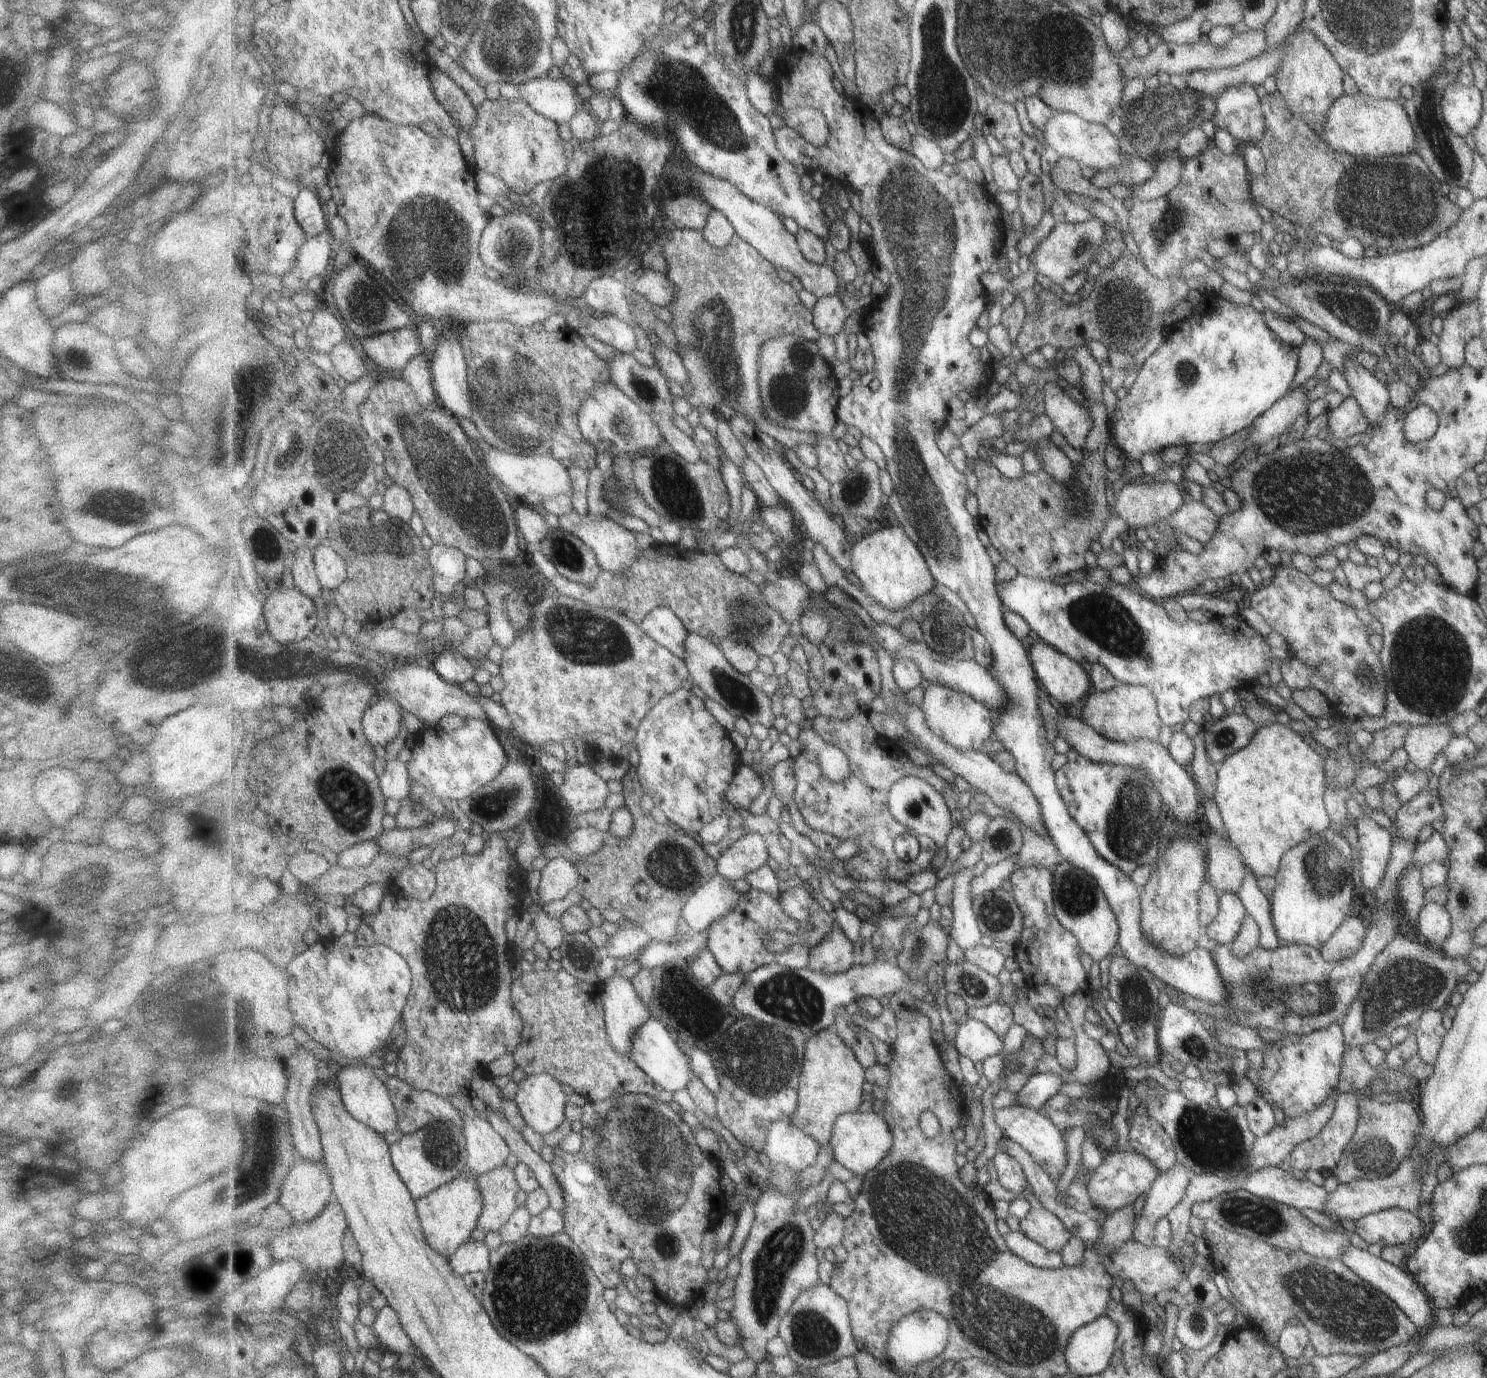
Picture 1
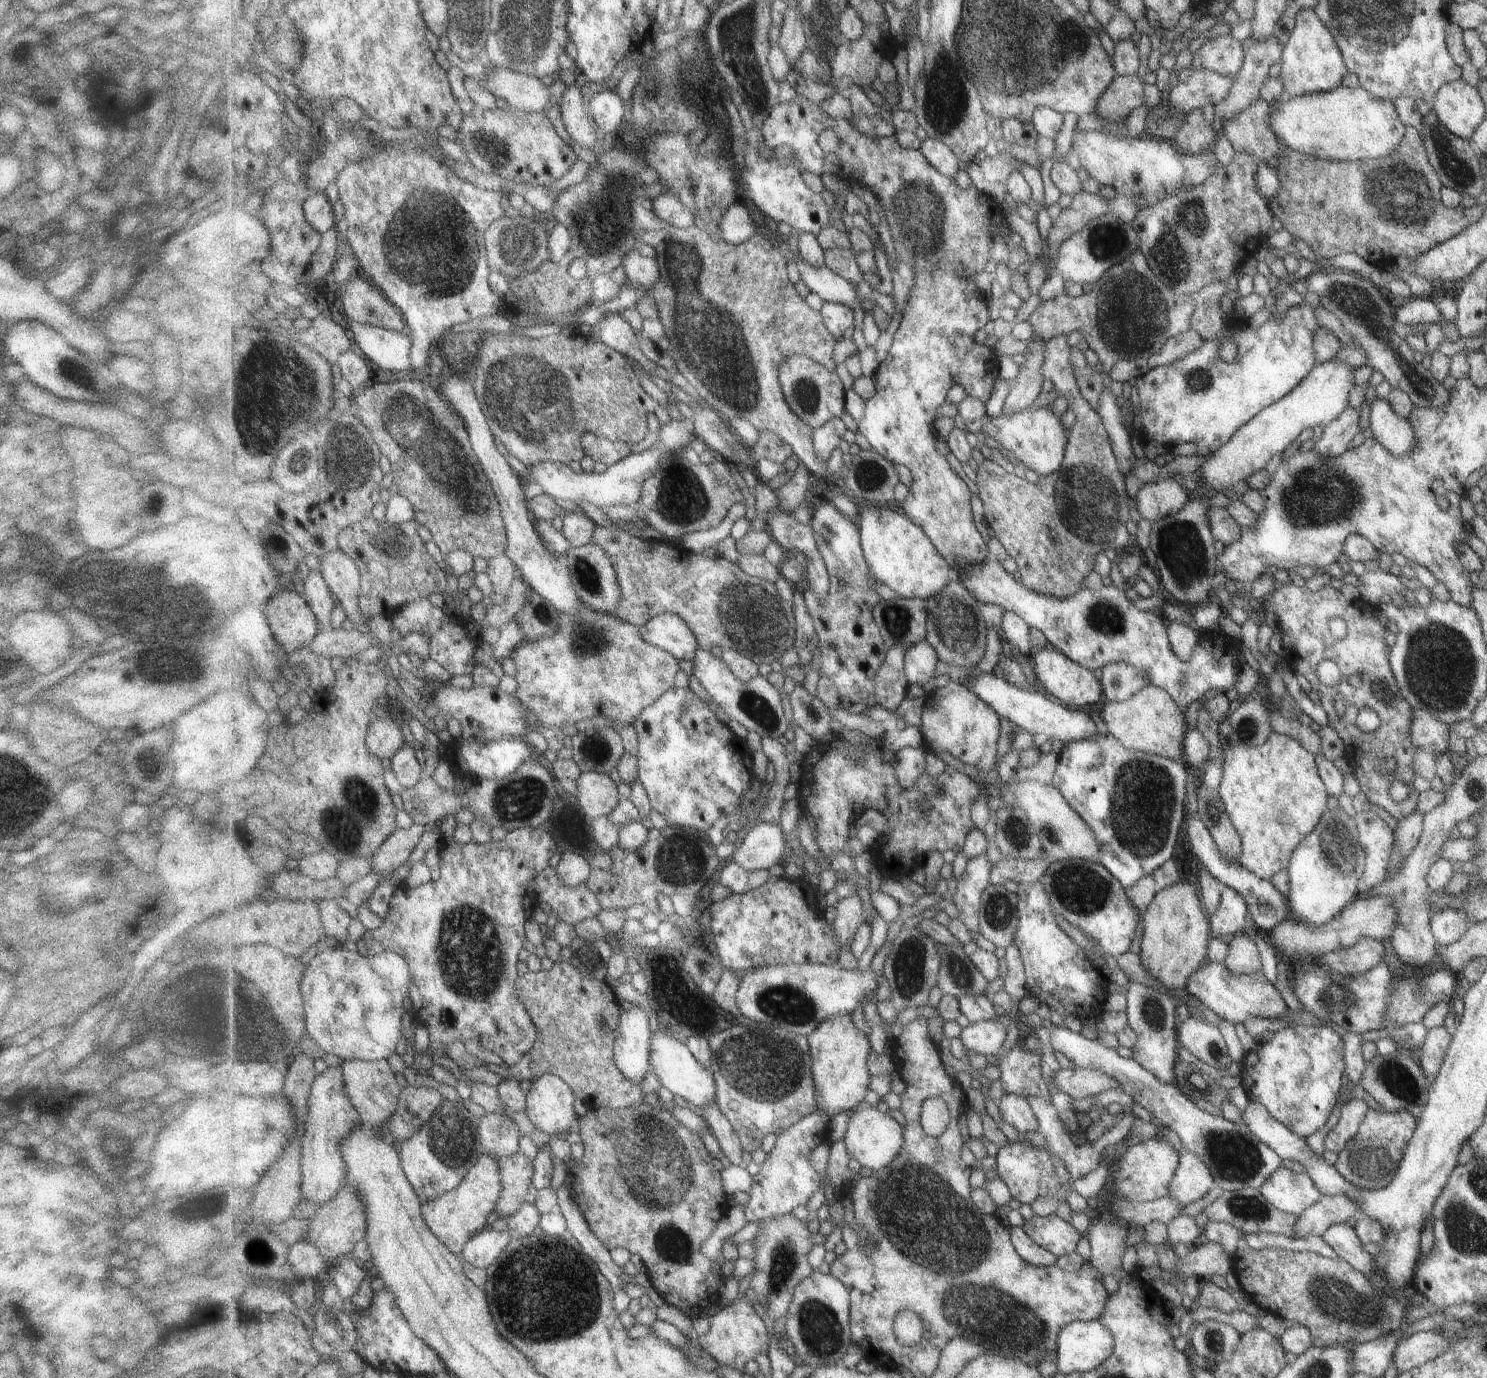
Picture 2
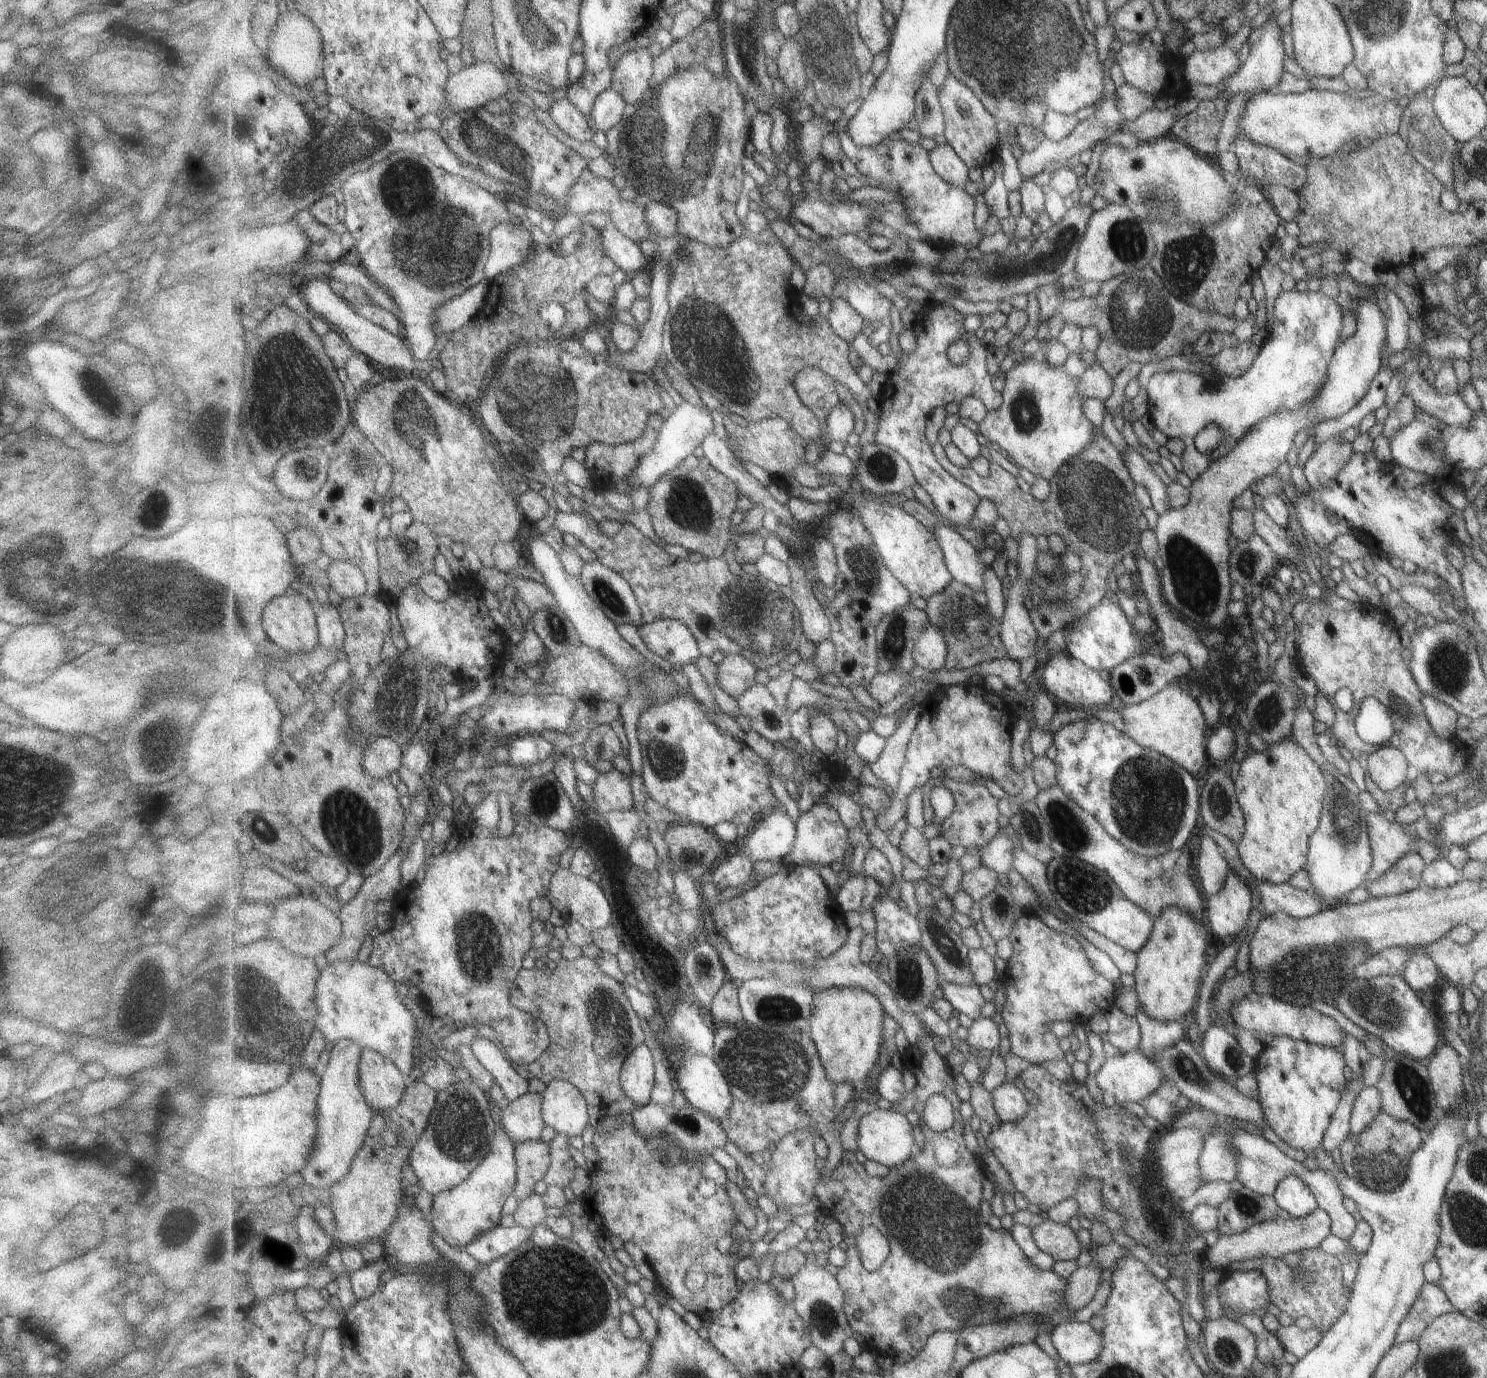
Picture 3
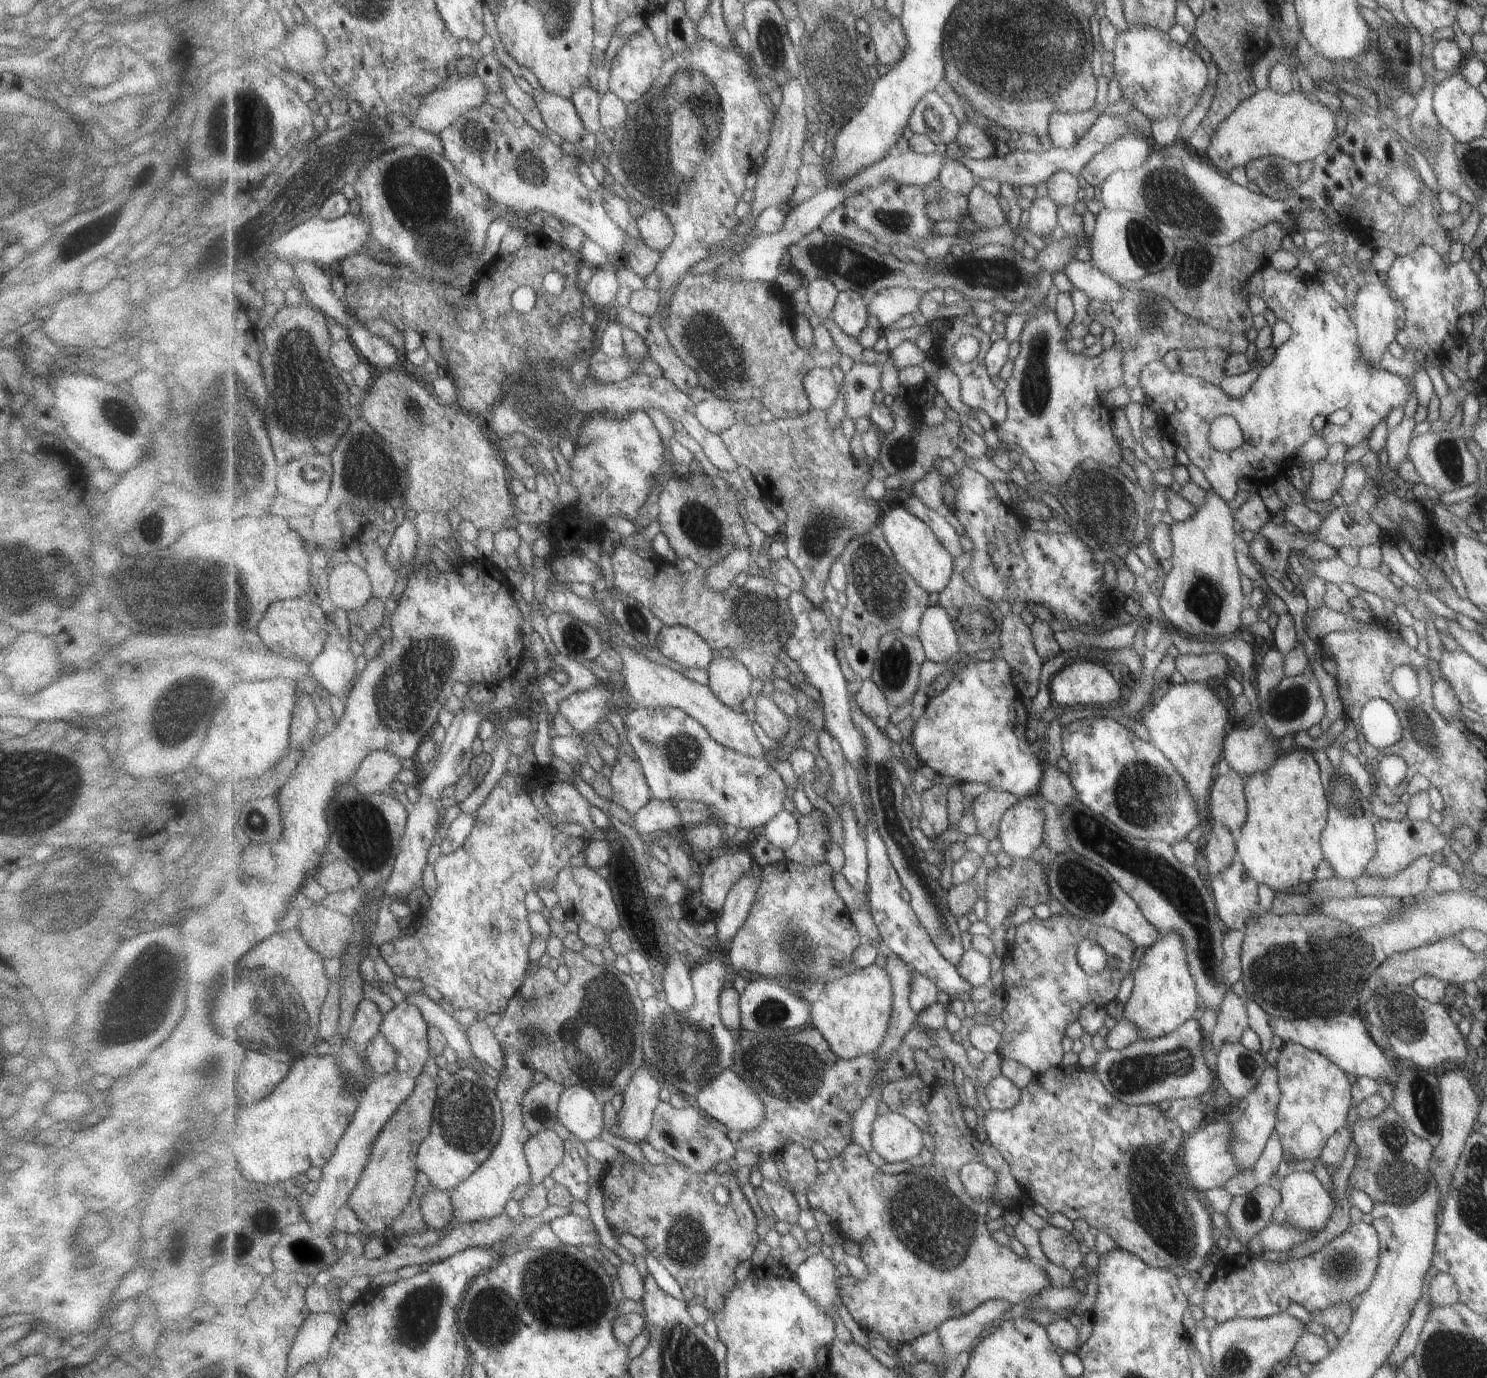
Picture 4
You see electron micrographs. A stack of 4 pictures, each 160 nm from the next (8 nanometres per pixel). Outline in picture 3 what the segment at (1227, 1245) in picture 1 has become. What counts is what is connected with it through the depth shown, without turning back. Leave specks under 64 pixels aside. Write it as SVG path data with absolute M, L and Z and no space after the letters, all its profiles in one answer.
M1318 1247L1311 1249L1299 1250L1298 1252L1302 1258L1293 1267L1285 1264L1285 1258L1279 1256L1279 1258L1271 1258L1271 1256L1261 1256L1261 1267L1259 1274L1263 1276L1263 1280L1267 1282L1267 1300L1269 1304L1277 1307L1279 1312L1284 1312L1291 1318L1295 1317L1307 1317L1314 1325L1314 1329L1318 1330L1321 1334L1327 1331L1338 1319L1343 1310L1347 1306L1347 1300L1349 1300L1349 1291L1347 1287L1343 1287L1341 1262L1337 1256L1330 1256L1325 1252L1322 1252Z

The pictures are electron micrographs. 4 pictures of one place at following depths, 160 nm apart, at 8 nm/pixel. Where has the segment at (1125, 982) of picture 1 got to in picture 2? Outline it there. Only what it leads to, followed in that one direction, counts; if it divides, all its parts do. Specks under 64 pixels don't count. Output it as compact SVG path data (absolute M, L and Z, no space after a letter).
M1128 981L1126 987L1126 1026L1136 1034L1135 1044L1131 1048L1131 1058L1150 1072L1159 1082L1171 1083L1173 1065L1176 1060L1178 1042L1176 1039L1177 1017L1175 1006L1181 1004L1177 997L1171 997L1149 988L1141 983Z

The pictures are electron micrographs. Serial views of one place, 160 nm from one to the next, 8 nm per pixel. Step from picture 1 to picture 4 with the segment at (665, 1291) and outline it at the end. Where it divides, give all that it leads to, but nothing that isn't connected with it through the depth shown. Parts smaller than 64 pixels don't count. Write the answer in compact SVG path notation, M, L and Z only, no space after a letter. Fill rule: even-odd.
M620 1152L616 1157L616 1160L608 1165L607 1174L602 1176L601 1180L603 1182L603 1197L605 1198L605 1219L607 1220L608 1226L611 1229L618 1228L623 1233L631 1233L638 1236L640 1239L643 1239L643 1242L648 1248L648 1252L653 1254L660 1264L671 1274L671 1276L673 1276L673 1278L675 1278L682 1289L684 1300L687 1301L689 1305L700 1304L713 1312L721 1311L722 1308L726 1306L727 1295L729 1295L730 1292L734 1290L735 1286L737 1286L738 1280L736 1279L735 1274L737 1267L741 1262L754 1258L758 1253L756 1249L758 1249L757 1244L759 1242L759 1236L757 1235L757 1218L755 1218L755 1210L753 1210L751 1200L749 1200L749 1197L751 1196L745 1196L745 1194L743 1194L743 1188L741 1188L742 1184L738 1180L736 1170L730 1168L723 1173L715 1171L711 1173L697 1173L679 1161L668 1161L664 1164L657 1163L656 1165L648 1162L646 1164L641 1164L634 1161L634 1164L631 1164L629 1158ZM717 1186L723 1186L729 1190L731 1201L725 1206L719 1204L713 1197L713 1190L715 1190Z

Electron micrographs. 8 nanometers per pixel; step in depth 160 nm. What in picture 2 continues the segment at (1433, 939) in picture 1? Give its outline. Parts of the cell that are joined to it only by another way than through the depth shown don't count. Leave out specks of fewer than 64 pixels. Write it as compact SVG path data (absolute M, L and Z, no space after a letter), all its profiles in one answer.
M1450 908L1439 913L1431 911L1428 918L1428 927L1437 945L1446 945L1455 942L1469 928L1464 914Z

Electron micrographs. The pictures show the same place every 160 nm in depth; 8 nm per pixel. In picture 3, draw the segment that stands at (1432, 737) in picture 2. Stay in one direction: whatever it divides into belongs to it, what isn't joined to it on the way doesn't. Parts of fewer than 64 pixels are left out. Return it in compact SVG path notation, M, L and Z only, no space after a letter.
M1429 695L1422 696L1421 706L1423 706L1424 718L1427 719L1434 735L1441 738L1455 736L1458 714L1452 708Z

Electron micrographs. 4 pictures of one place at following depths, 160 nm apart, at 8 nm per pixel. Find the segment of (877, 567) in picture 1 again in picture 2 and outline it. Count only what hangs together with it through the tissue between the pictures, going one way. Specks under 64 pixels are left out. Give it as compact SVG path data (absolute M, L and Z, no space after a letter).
M873 505L859 510L863 554L878 582L886 584L899 597L925 599L939 594L953 576L953 567L939 552L927 533L915 524L906 513L897 514L887 506Z

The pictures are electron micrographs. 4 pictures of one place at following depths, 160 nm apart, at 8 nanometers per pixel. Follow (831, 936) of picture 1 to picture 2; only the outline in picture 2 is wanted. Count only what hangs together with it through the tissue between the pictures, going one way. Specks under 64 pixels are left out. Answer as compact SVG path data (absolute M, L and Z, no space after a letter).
M857 893L839 899L835 907L836 915L832 925L836 939L840 942L840 947L845 949L847 947L844 946L847 946L847 942L851 944L860 924L867 920L867 914L865 914L863 900Z

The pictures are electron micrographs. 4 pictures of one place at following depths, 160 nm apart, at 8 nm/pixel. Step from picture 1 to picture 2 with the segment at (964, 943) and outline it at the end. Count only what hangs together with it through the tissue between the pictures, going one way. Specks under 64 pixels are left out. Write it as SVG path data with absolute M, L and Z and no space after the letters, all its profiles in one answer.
M983 852L967 862L967 868L961 878L957 880L957 890L951 902L955 904L961 919L973 935L980 932L979 911L982 903L983 891L990 883L990 874L994 863Z

